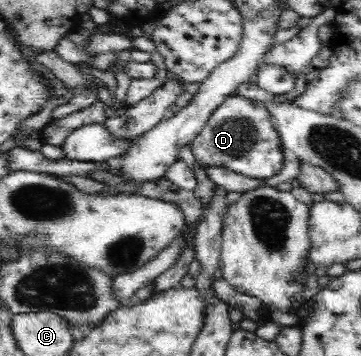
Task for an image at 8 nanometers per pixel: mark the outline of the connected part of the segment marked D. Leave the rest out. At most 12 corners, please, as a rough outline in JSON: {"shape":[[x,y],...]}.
{"shape":[[238,94],[192,141],[199,165],[267,179],[282,167],[266,104]]}

